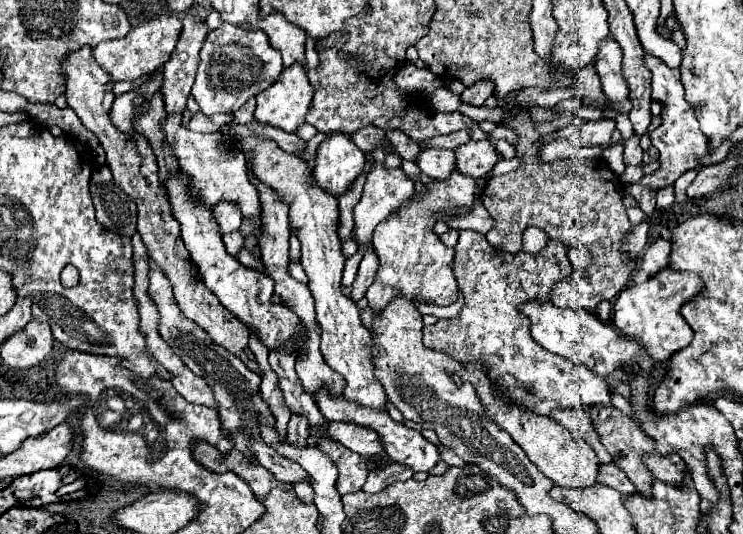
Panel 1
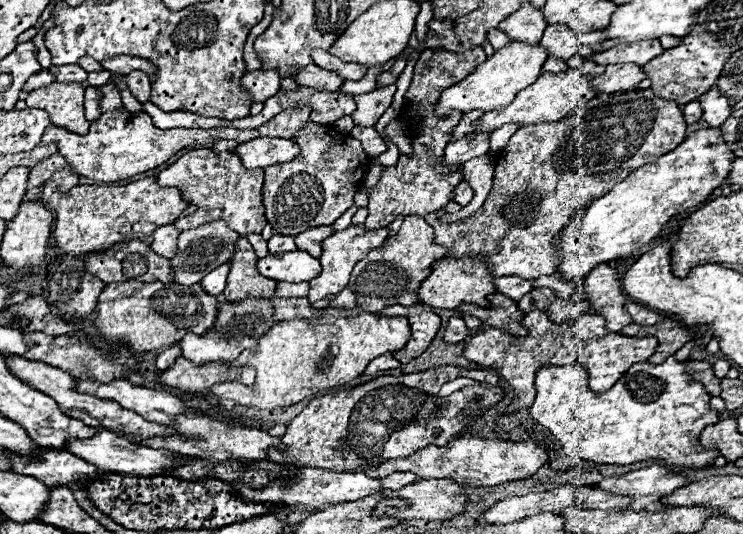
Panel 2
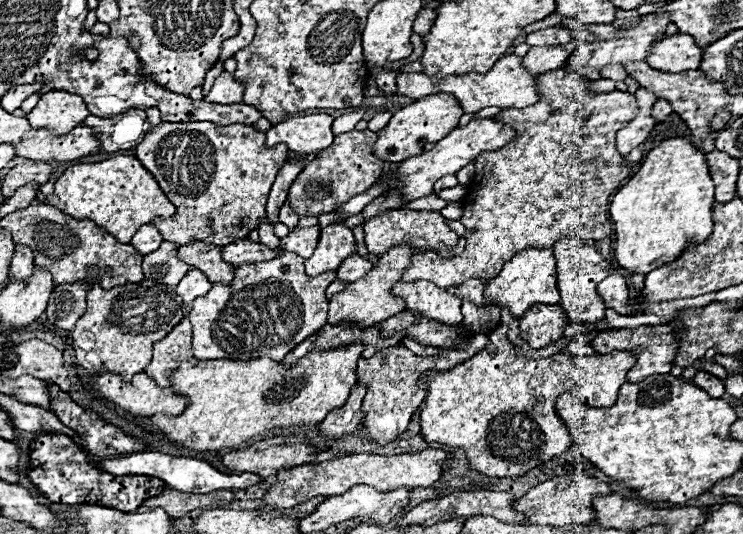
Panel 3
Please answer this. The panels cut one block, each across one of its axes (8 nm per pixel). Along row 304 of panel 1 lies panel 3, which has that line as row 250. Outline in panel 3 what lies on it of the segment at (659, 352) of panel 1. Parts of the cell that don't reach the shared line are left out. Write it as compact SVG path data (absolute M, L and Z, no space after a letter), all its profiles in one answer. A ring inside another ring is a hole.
M670 138L660 146L650 150L638 168L638 172L614 194L610 202L610 218L616 228L614 256L620 268L630 274L646 274L666 262L676 260L690 240L706 240L712 230L712 204L714 204L714 184L708 174L708 164L704 154L686 138ZM664 238L674 240L674 248L664 248Z

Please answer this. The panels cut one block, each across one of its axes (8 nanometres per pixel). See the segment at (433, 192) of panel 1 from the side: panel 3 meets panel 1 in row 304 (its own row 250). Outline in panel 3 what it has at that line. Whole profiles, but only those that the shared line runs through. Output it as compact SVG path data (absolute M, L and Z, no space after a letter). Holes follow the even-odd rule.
M400 208L400 210L386 210L384 214L370 218L364 224L364 242L366 242L368 252L372 252L376 256L386 254L386 250L396 244L410 244L414 248L436 246L440 256L452 258L450 248L456 246L458 234L446 224L446 218L440 212L418 212L418 210Z

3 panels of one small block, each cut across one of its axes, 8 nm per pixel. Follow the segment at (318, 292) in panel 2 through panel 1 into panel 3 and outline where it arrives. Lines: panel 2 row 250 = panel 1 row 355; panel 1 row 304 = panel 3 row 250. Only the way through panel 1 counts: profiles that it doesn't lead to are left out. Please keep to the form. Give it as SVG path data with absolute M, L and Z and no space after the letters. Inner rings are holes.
M342 224L326 226L320 232L320 242L314 254L306 260L306 274L318 276L322 272L338 270L342 260L346 260L346 256L352 256L354 252L356 252L356 240L350 228Z

